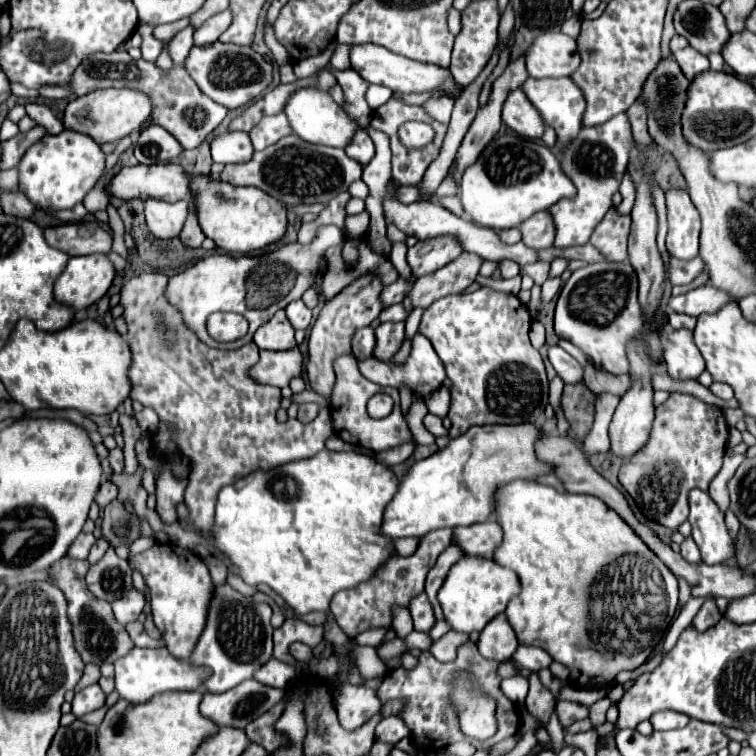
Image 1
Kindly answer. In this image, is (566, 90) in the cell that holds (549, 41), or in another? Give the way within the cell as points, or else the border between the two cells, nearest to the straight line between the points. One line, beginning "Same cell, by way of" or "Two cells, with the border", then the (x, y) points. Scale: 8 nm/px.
Two cells, with the border (529, 77), (537, 79), (544, 79), (549, 77), (559, 78), (564, 76), (570, 77)

